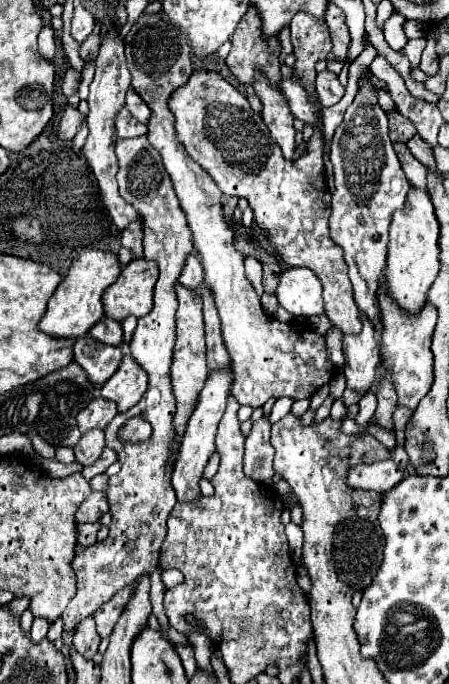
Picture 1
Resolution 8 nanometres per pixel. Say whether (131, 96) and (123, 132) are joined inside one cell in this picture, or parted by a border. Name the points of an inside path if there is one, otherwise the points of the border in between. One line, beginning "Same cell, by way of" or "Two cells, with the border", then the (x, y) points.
Two cells, with the border (125, 105), (126, 108), (130, 111), (130, 114), (132, 114), (132, 116), (134, 116), (134, 118), (138, 120), (138, 122), (147, 125)

